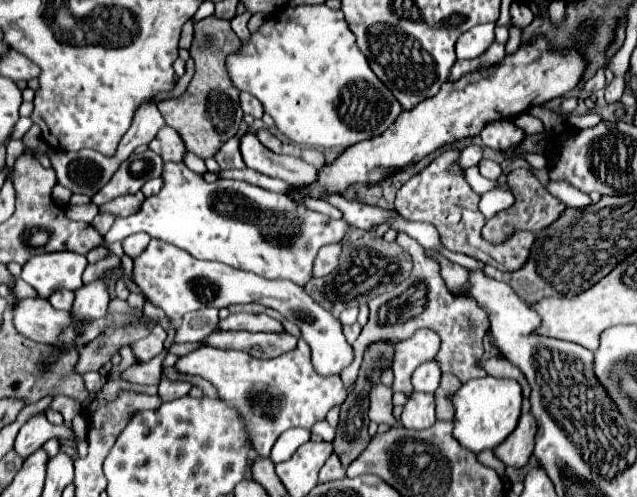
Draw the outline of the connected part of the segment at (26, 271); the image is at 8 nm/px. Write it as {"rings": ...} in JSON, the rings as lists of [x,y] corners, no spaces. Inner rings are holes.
{"rings":[[[51,252],[33,256],[21,272],[21,278],[31,284],[41,298],[49,298],[55,290],[81,286],[81,276],[87,266],[87,258],[77,252]]]}

